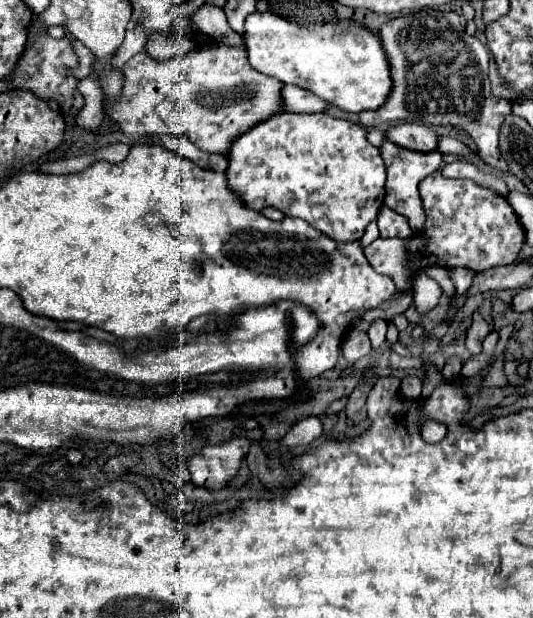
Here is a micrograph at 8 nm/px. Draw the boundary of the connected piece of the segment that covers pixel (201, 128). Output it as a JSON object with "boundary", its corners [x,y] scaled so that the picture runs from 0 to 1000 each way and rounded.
{"boundary":[[[400,68],[392,74],[366,78],[362,84],[351,84],[347,91],[325,94],[317,100],[291,100],[280,94],[276,84],[265,84],[250,91],[235,107],[235,139],[227,159],[201,178],[208,194],[227,204],[227,210],[253,223],[268,227],[287,217],[325,217],[325,220],[347,220],[355,223],[370,239],[400,249],[418,249],[430,239],[430,230],[490,194],[505,191],[512,181],[527,178],[527,133],[512,129],[497,120],[486,120],[471,110],[460,78],[430,78],[415,68]]]}

